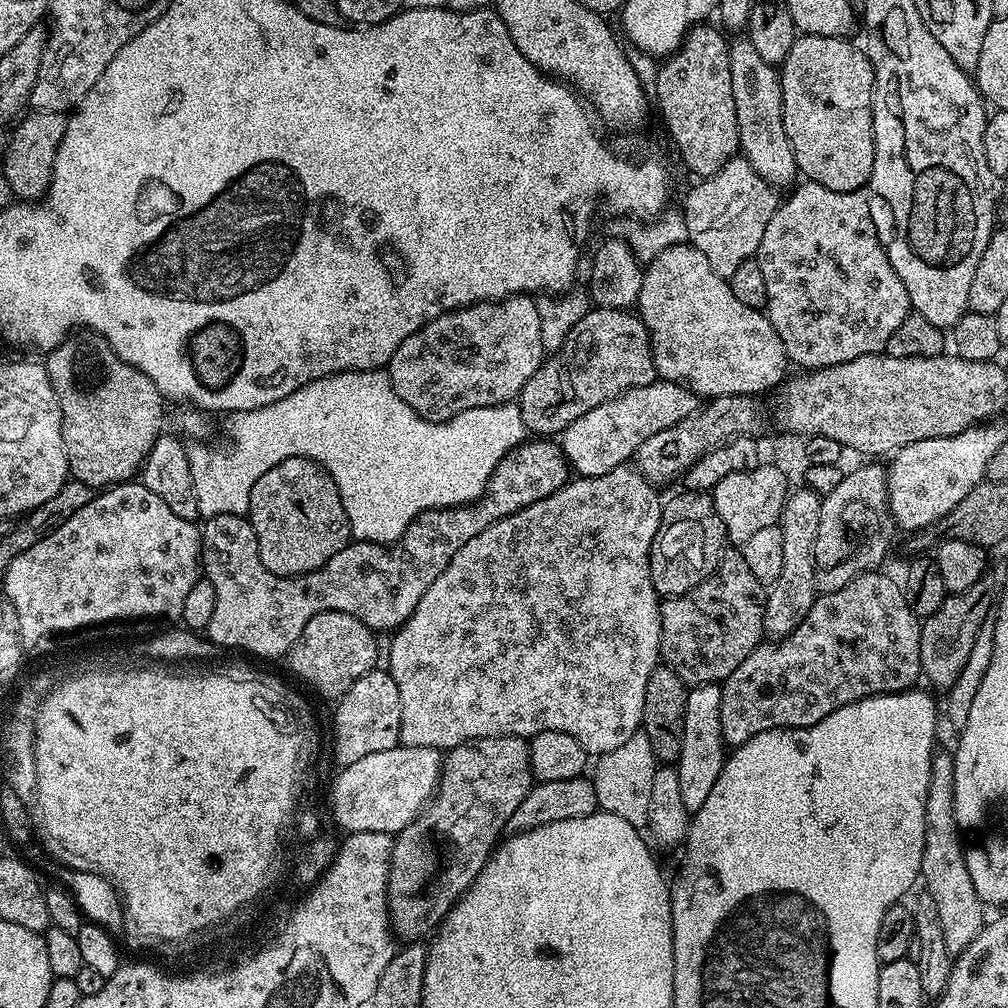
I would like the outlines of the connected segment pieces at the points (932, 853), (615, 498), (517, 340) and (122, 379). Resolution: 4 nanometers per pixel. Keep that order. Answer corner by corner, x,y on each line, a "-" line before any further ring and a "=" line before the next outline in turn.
937,751
932,757
930,768
930,786
926,798
926,834
920,876
922,884
924,880
923,887
938,906
943,941
946,950
951,954
966,951
986,923
986,908
974,890
974,882
970,882
970,870
964,861
966,848
965,845
960,845
960,839
962,833
954,814
954,762
949,753
=
632,466
611,468
606,474
569,479
554,494
518,510
513,516
502,518
482,534
470,538
454,554
454,558
430,582
430,590
422,594
422,602
410,614
401,628
395,629
388,648
387,667
398,686
402,702
400,744
405,748
439,748
451,750
478,738
491,736
523,736
531,738
539,732
558,730
570,734
585,752
599,758
610,750
618,750
630,734
641,727
644,718
644,699
650,674
661,663
660,655
660,605
661,597
654,590
650,574
652,543
660,531
662,499
647,478
=
521,294
508,296
499,302
471,304
469,308
458,308
455,312
443,312
410,334
410,338
406,338
406,342
394,350
386,371
394,394
398,394
398,398
402,398
410,410
431,424
444,424
466,410
513,403
545,359
539,303
531,295
=
97,332
79,334
47,353
46,367
64,419
68,471
93,490
104,490
131,481
143,469
154,442
165,431
166,400
146,374
118,358

